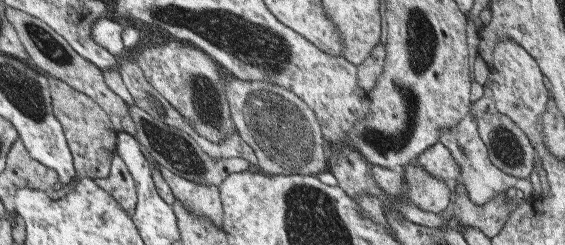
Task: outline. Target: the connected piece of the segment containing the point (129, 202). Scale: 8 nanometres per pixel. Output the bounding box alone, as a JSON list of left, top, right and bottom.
[97,154,139,219]

